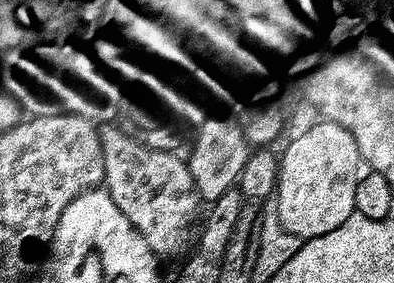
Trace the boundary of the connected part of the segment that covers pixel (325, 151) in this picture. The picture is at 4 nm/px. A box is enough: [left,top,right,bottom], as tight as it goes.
[275,119,357,241]

